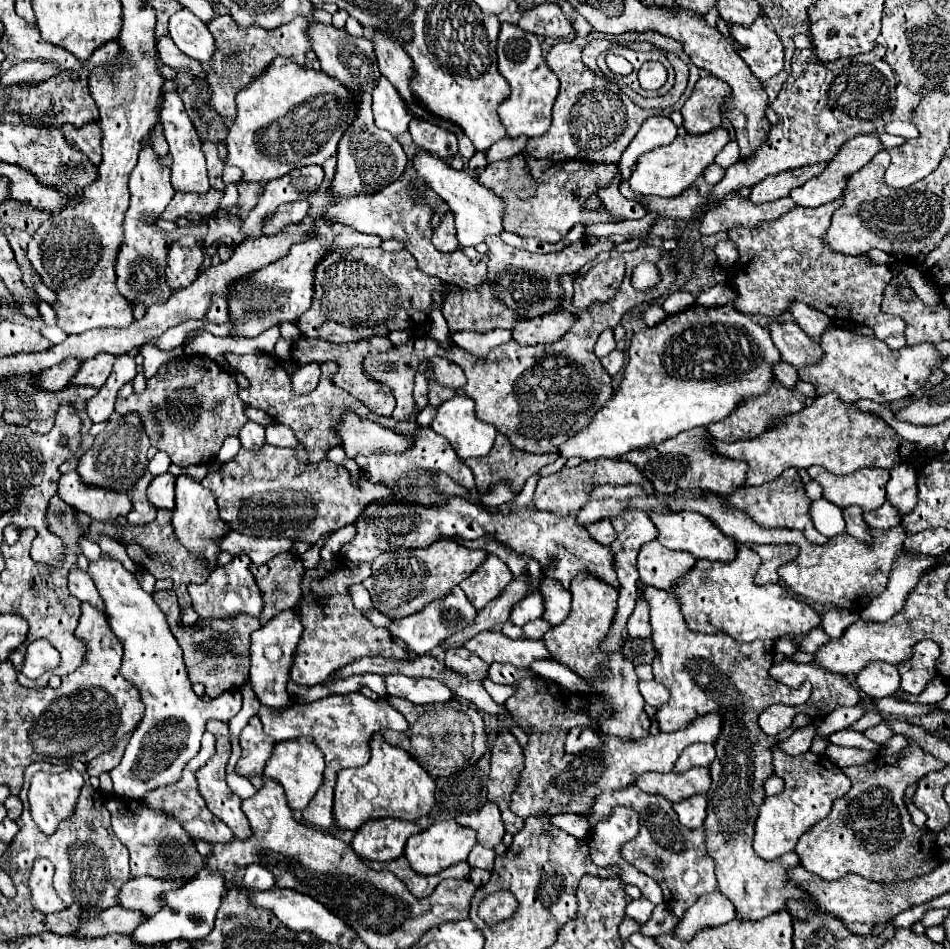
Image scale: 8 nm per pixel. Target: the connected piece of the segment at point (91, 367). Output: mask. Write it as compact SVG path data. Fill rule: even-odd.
M97 354L95 358L85 360L79 372L75 374L75 378L71 380L71 384L89 384L89 386L101 388L111 374L113 362L115 362L113 354Z

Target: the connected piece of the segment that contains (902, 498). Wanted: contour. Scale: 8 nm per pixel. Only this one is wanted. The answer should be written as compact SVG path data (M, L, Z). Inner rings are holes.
M899 462L891 468L891 480L887 482L887 502L901 514L909 514L917 504L917 472L909 464Z

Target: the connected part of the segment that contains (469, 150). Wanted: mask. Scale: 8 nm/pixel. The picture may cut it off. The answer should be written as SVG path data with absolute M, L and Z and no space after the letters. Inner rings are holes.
M457 134L457 138L459 138L459 154L463 156L463 158L471 158L473 154L475 154L475 146L473 146L473 142L469 142L469 136L467 134Z

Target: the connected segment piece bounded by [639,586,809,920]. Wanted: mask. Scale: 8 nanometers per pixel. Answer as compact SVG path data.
M639 586L643 588L643 596L651 606L651 628L653 628L653 642L655 642L655 650L657 656L653 660L653 676L655 682L661 682L667 686L669 690L669 700L667 704L659 706L655 710L655 720L659 724L661 732L675 732L681 730L683 726L689 726L697 716L701 714L711 714L717 712L723 718L723 728L721 734L715 742L715 750L717 756L711 762L709 770L713 776L713 784L709 788L709 792L705 794L709 800L707 806L707 820L705 820L705 844L709 854L715 858L715 872L717 872L717 880L719 880L719 890L735 904L737 910L737 918L743 920L761 920L773 912L785 910L785 902L789 898L801 898L801 890L795 888L793 884L787 882L785 874L789 866L795 866L799 862L797 854L791 852L789 856L781 856L775 862L767 862L763 858L759 858L755 854L755 850L751 848L751 840L753 840L753 826L757 820L757 812L759 806L765 798L763 792L763 782L773 774L773 758L771 758L771 746L777 742L789 738L793 734L795 728L787 728L777 736L767 736L759 724L757 724L757 716L771 704L803 704L805 696L809 694L809 690L805 692L805 688L799 690L791 690L779 682L775 682L769 676L769 668L773 666L773 644L769 640L755 640L755 642L737 642L733 638L729 638L727 634L719 632L719 634L699 634L699 632L691 632L687 628L687 624L683 622L679 604L675 602L675 598L667 592L667 590L659 590L659 588L651 588L651 586Z

